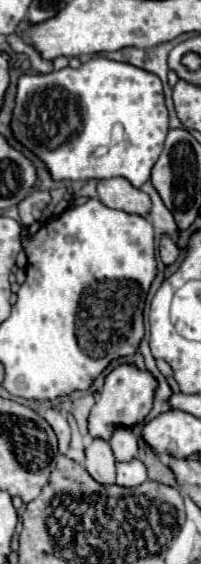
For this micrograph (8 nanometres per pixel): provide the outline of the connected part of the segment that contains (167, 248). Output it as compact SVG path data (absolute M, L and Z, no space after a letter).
M163 235L163 239L161 239L159 255L161 255L161 261L163 261L165 267L167 267L167 265L173 265L173 263L177 261L177 257L179 257L179 249L177 249L177 245L175 245L167 235Z

